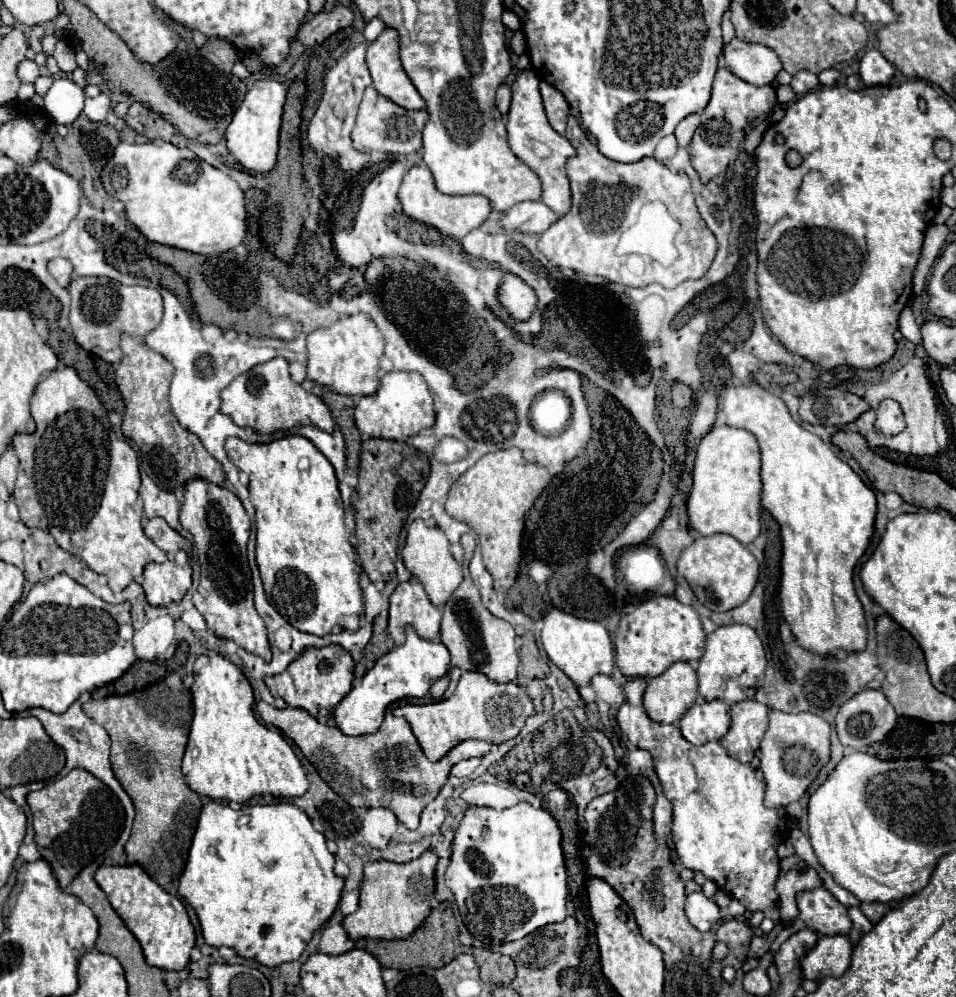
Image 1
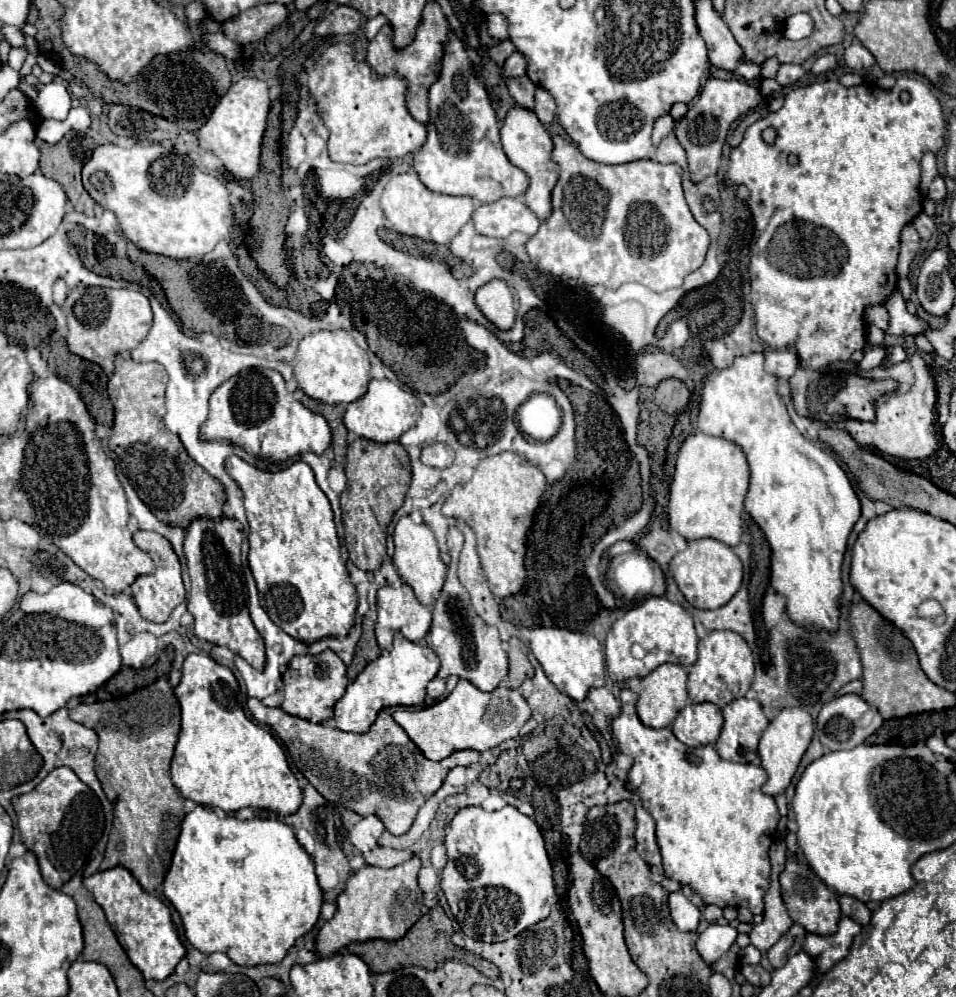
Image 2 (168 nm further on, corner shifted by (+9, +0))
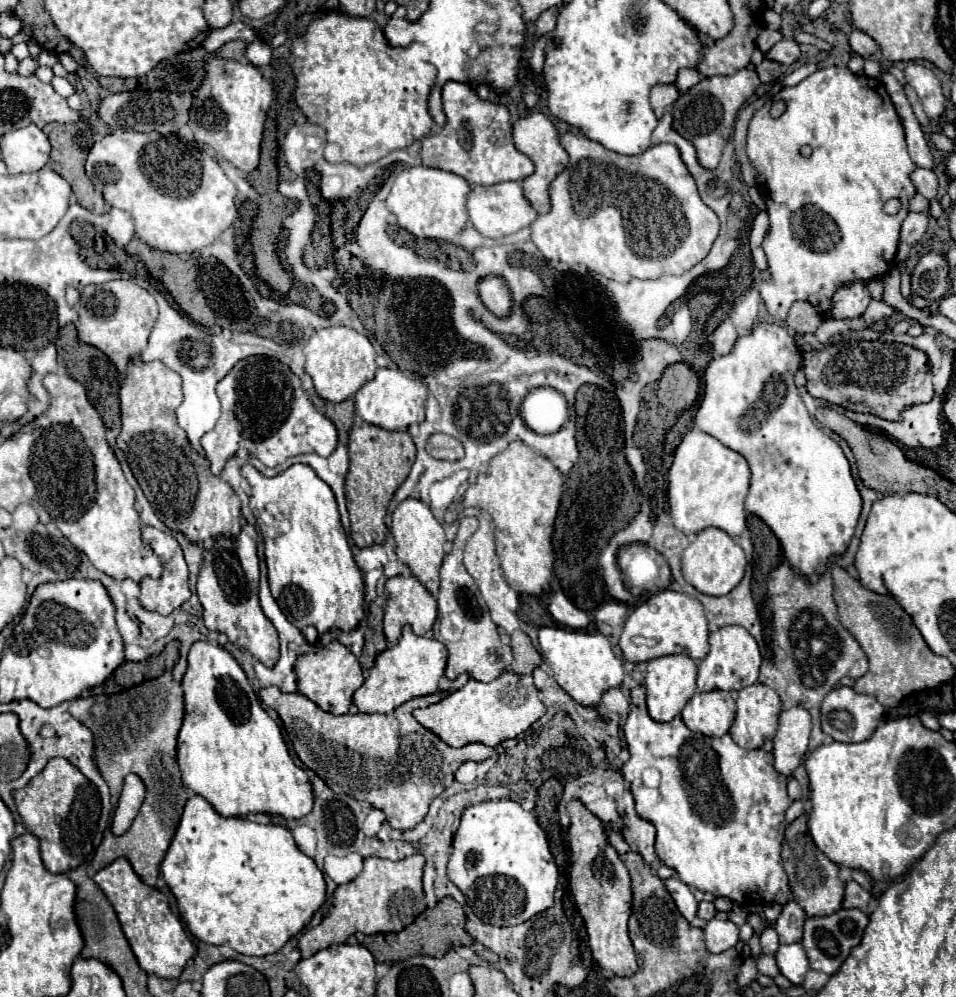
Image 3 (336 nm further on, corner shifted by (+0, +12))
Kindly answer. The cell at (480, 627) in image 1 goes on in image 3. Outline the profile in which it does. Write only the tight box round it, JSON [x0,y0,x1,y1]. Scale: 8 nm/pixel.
[433,516,513,682]

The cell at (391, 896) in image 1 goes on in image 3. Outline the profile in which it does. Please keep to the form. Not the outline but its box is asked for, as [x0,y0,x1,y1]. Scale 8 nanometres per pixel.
[297,854,427,958]

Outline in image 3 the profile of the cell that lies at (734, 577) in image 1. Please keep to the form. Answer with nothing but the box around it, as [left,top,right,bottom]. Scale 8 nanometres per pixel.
[683,528,747,596]

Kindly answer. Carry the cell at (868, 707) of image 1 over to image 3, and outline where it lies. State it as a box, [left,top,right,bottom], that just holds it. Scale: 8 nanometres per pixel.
[821,686,883,742]

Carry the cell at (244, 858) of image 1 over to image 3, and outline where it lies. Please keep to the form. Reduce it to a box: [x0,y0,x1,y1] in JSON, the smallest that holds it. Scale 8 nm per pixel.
[161,796,325,956]

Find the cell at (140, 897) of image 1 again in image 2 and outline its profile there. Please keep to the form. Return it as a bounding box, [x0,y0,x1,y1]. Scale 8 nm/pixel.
[84,866,186,980]

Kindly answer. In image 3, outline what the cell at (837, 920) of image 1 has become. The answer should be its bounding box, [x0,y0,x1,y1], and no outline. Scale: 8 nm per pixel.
[781,814,845,916]

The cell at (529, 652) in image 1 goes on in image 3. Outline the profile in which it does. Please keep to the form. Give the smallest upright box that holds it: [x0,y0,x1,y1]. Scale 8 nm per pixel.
[511,630,543,674]

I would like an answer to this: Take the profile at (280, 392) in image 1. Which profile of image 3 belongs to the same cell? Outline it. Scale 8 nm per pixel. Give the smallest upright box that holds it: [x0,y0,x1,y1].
[201,356,337,476]

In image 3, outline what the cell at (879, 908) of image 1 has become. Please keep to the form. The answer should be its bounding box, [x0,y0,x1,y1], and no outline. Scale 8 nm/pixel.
[843,880,869,910]

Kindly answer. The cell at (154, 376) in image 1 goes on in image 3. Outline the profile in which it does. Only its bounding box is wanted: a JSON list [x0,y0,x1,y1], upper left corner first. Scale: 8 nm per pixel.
[117,360,241,544]

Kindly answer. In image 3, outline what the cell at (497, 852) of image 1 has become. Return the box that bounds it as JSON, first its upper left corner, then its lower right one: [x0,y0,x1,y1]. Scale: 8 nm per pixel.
[447,800,557,926]

